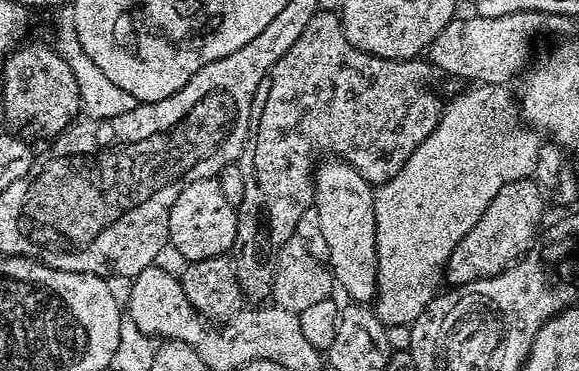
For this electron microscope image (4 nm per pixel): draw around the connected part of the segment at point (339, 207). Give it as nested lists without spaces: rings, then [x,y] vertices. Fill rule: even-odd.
[[[329,158],[314,169],[314,203],[320,214],[320,231],[328,242],[328,267],[339,289],[347,292],[354,302],[370,302],[375,299],[378,286],[378,259],[376,258],[376,214],[374,213],[375,189],[354,169],[345,158]]]

